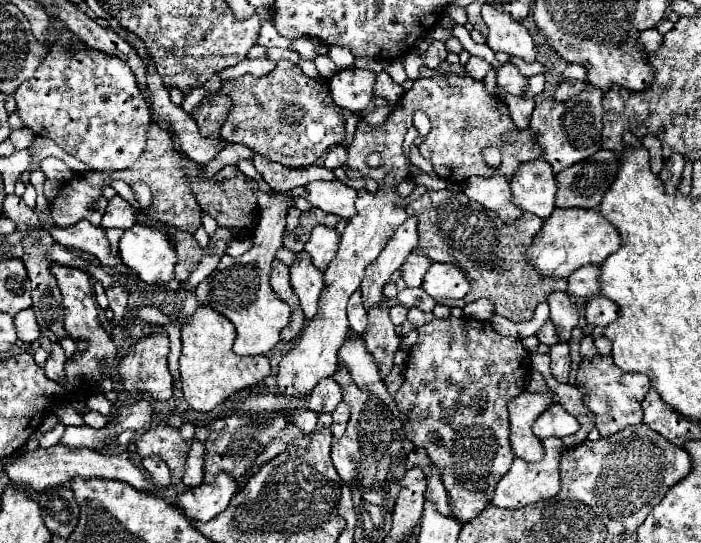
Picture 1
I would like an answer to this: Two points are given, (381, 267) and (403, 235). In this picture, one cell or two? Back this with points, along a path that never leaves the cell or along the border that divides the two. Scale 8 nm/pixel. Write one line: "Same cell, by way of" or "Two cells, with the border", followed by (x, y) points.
Same cell, by way of (394, 251)

